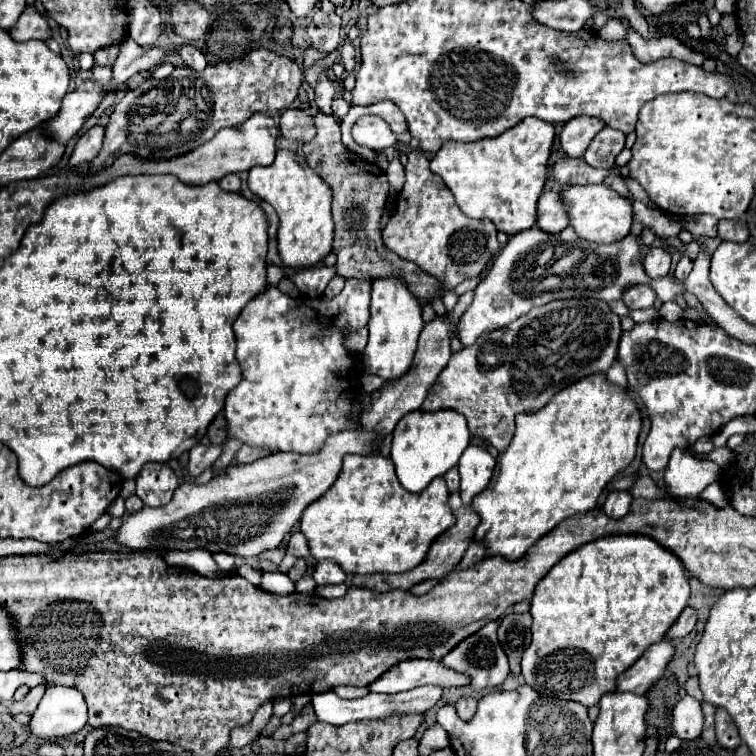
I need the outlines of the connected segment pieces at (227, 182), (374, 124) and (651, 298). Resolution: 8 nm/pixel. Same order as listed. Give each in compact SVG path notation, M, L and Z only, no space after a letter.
M236 174L224 176L218 184L220 184L222 190L228 190L228 192L238 192L238 190L240 190L240 178L238 178Z
M374 114L358 118L356 124L352 126L352 136L360 146L366 146L374 152L386 150L398 142L398 138L390 130L388 122L380 116L374 116Z
M632 286L624 292L624 304L630 310L644 310L644 308L652 308L656 302L656 294L650 286Z

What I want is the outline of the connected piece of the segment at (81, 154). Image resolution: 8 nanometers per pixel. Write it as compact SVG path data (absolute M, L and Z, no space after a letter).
M92 126L76 144L72 158L70 158L70 166L78 166L84 162L92 162L96 158L96 154L102 148L102 140L104 140L104 126Z

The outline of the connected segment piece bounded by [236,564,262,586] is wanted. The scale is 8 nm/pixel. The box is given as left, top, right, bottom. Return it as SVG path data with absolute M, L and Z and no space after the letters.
M242 564L242 566L238 566L236 568L236 574L240 574L240 576L244 576L248 582L252 582L254 586L258 586L260 584L260 570L254 570L252 566L248 566L248 564Z

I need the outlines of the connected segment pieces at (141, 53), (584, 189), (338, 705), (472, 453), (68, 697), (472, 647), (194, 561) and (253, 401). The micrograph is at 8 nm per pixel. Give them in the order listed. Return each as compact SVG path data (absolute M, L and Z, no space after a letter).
M126 40L120 44L120 54L118 54L118 60L112 68L112 74L114 74L114 84L112 84L112 90L118 88L118 84L126 82L130 76L138 74L138 72L144 72L144 70L152 70L156 68L158 64L162 64L166 58L170 56L168 50L164 48L150 48L144 50L142 46L138 46L134 40Z
M586 184L586 186L568 186L560 192L570 226L582 240L596 244L612 244L622 240L632 226L632 202L618 196L612 188L604 184Z
M422 686L408 692L398 692L398 694L368 694L356 700L342 700L334 692L324 692L324 694L314 694L312 704L314 704L314 714L320 722L342 726L356 720L380 720L396 714L422 714L428 708L432 708L440 700L440 696L442 696L442 688L438 686Z
M468 446L468 450L464 452L458 464L460 478L462 478L460 496L464 506L470 506L472 498L488 486L494 474L494 466L496 466L496 460L484 448Z
M48 686L30 720L34 736L48 740L80 732L86 726L86 702L76 688Z
M488 622L476 634L470 634L468 638L464 638L454 650L450 650L450 654L446 654L440 660L442 666L452 668L452 670L456 670L460 674L466 674L470 678L468 688L474 690L474 692L500 686L508 678L508 674L510 674L510 670L508 670L508 658L506 658L500 642L496 638L496 628L498 628L496 622Z
M174 550L174 552L164 552L162 560L170 566L184 566L184 568L198 568L198 574L204 574L208 578L218 578L224 576L224 572L216 566L212 554L208 550Z
M358 278L346 280L344 290L334 298L292 298L276 286L268 286L254 298L254 302L248 302L234 322L234 334L238 340L236 360L242 368L242 380L226 398L226 442L236 440L268 452L316 454L332 434L344 430L362 432L360 416L352 416L354 392L358 388L358 366L354 354L346 346L346 338L366 326L368 318L370 280Z

